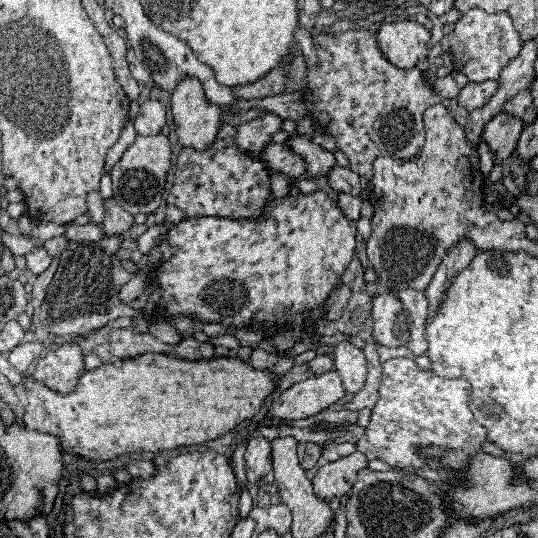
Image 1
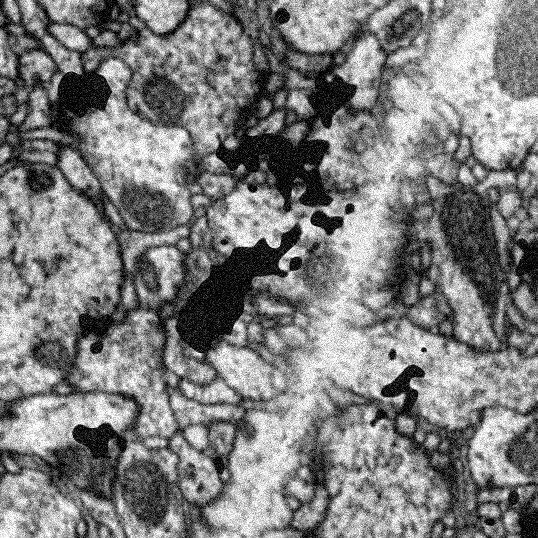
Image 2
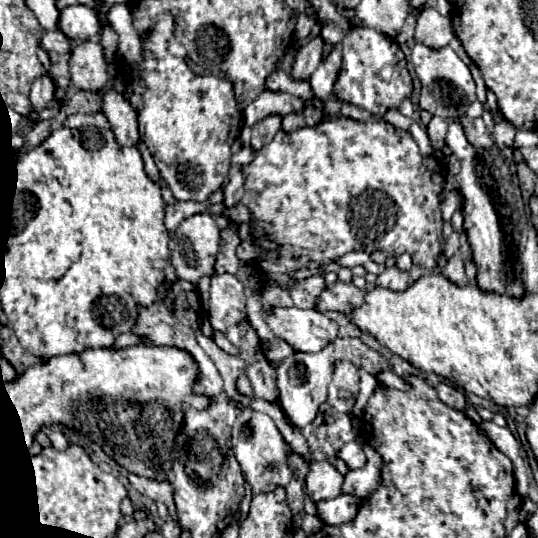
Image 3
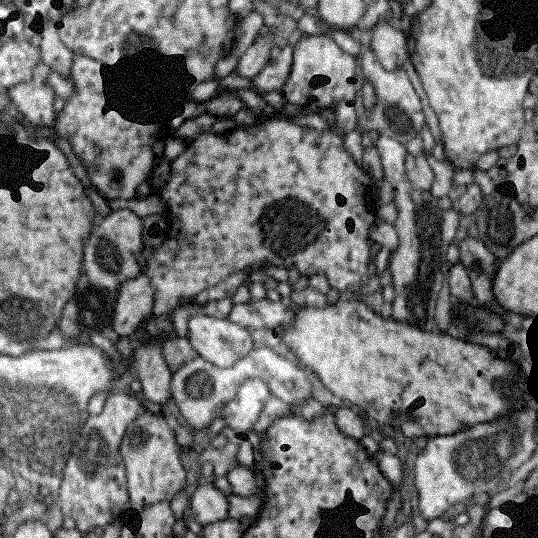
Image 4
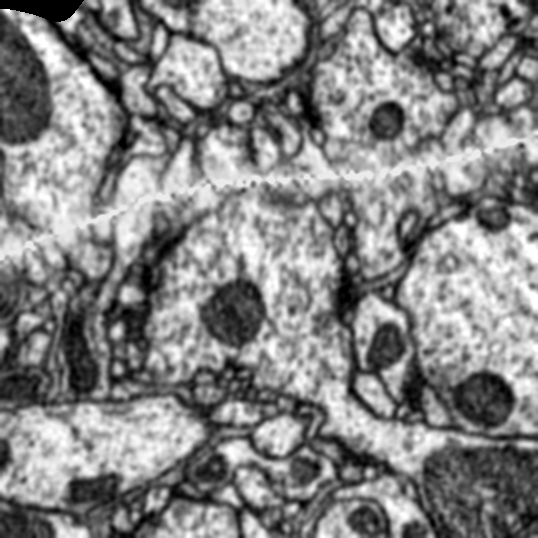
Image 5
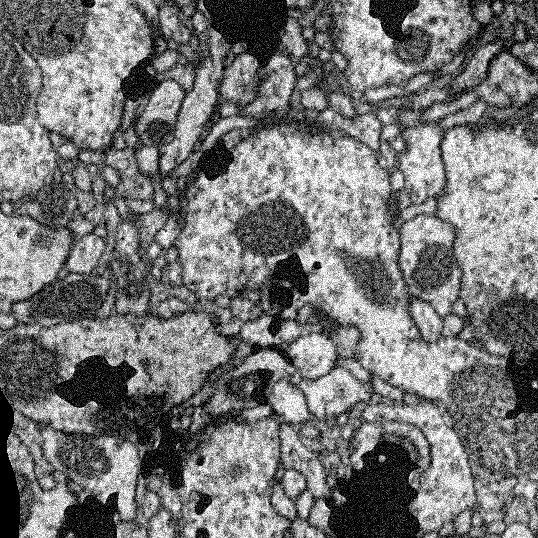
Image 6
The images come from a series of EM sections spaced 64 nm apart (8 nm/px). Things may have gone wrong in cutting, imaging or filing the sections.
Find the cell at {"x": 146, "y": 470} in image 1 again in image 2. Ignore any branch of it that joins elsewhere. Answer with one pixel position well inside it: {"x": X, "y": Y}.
{"x": 405, "y": 426}

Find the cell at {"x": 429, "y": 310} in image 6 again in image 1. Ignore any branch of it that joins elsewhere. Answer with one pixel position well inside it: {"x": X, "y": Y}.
{"x": 350, "y": 360}

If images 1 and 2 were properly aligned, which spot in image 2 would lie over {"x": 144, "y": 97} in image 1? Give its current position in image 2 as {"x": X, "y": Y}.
{"x": 412, "y": 73}

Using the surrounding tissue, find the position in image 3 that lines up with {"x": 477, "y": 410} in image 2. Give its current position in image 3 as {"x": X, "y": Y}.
{"x": 520, "y": 380}

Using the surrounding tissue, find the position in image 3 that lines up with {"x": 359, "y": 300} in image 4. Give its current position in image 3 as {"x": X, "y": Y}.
{"x": 440, "y": 276}

